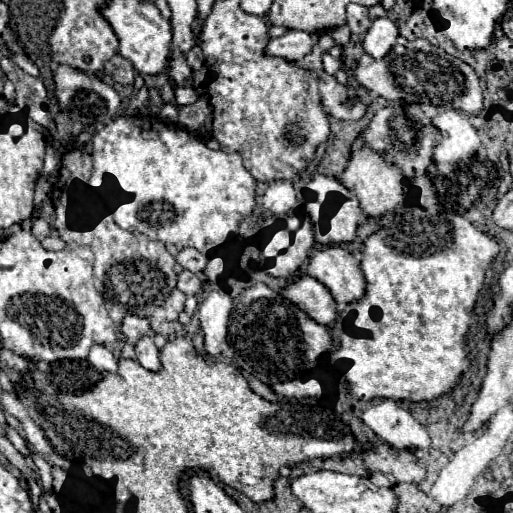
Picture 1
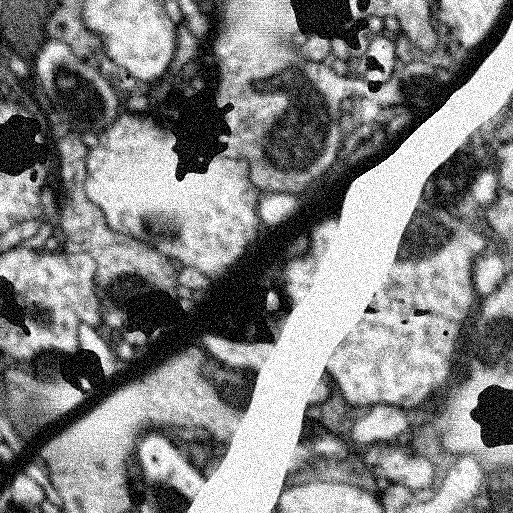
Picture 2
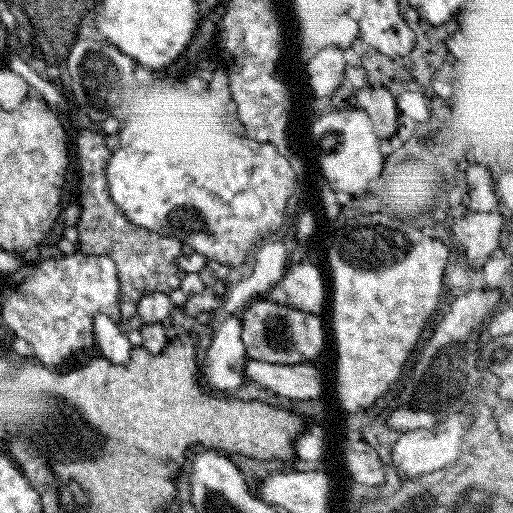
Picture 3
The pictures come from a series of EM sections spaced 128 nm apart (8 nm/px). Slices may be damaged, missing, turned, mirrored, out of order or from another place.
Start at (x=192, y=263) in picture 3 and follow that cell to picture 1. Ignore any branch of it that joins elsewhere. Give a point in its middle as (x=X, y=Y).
(x=190, y=260)

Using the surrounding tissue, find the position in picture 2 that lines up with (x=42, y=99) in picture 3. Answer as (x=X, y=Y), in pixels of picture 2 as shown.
(x=18, y=96)

